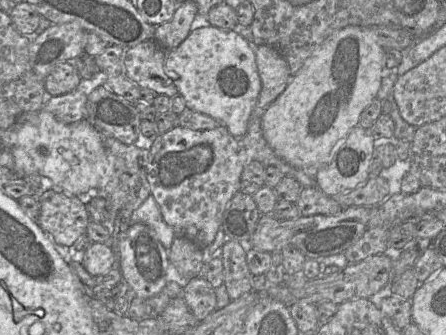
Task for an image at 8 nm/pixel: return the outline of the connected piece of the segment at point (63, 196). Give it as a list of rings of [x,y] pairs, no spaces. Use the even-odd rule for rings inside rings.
[[[50,187],[41,192],[39,204],[38,226],[56,246],[71,249],[90,222],[85,198]]]

